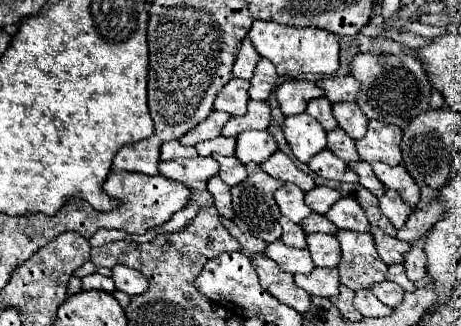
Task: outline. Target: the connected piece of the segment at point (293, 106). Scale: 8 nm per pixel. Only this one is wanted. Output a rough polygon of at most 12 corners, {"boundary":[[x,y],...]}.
{"boundary":[[284,81],[276,97],[284,115],[306,111],[324,97],[312,81]]}

